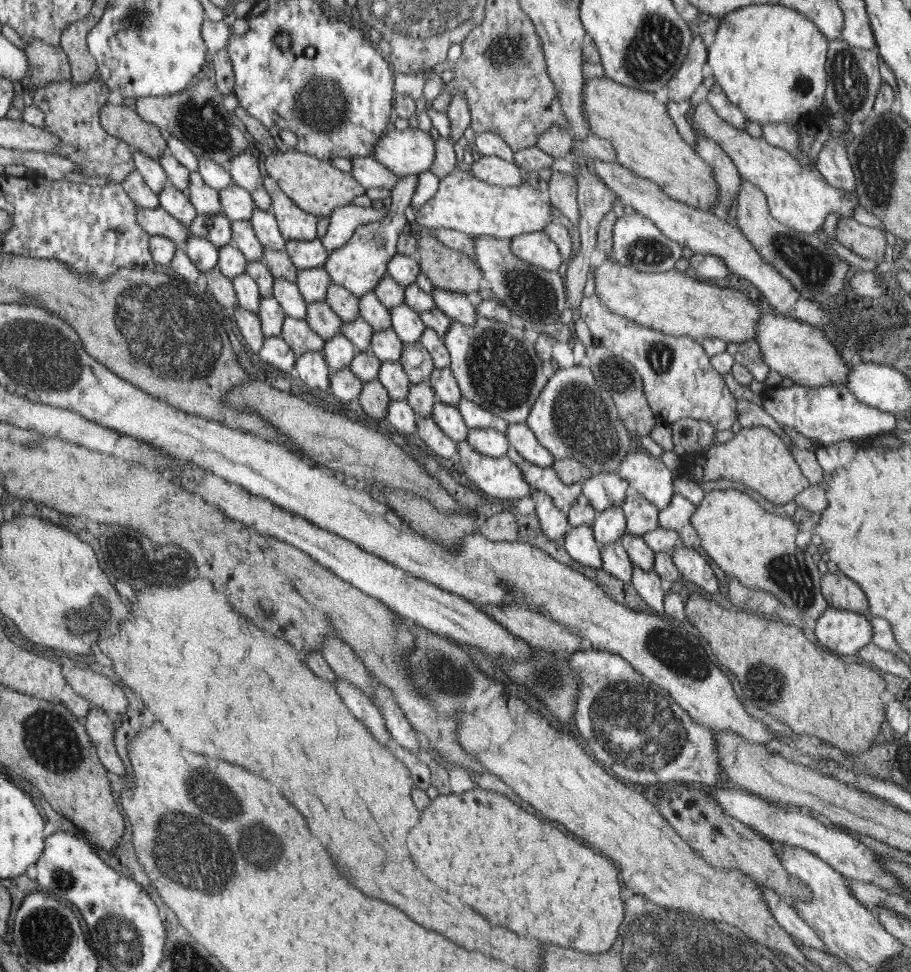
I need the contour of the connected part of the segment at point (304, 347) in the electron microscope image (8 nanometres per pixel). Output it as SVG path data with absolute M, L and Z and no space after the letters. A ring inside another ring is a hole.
M286 315L282 323L281 337L297 358L308 352L324 350L325 340L310 328L304 319L298 320Z

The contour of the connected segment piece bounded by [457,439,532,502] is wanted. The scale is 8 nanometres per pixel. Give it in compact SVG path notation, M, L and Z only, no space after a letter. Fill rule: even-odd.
M466 439L458 442L457 447L463 474L478 484L488 502L490 500L517 502L524 496L530 496L531 486L519 465L510 460L510 457L484 456L484 453L476 452Z

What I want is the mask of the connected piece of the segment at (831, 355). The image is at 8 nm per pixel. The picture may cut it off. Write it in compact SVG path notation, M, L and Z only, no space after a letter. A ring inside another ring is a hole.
M776 312L761 314L755 341L760 346L760 352L769 368L776 370L783 378L790 378L796 385L807 387L846 385L851 367L840 355L840 349L828 339L818 326Z

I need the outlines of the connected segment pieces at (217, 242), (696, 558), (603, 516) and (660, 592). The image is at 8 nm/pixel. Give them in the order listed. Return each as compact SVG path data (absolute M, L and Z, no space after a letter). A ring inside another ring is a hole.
M197 214L194 221L190 223L189 232L192 235L207 238L214 246L221 246L231 243L232 231L231 221L222 214Z
M679 543L671 556L674 566L681 575L682 582L692 582L710 594L717 594L719 590L718 580L708 562L698 552L688 550Z
M609 506L602 509L596 513L591 527L594 540L599 546L620 541L627 527L623 508Z
M633 566L631 586L637 590L642 600L654 610L654 614L662 614L666 592L662 589L661 579L655 571L646 572L638 566Z

